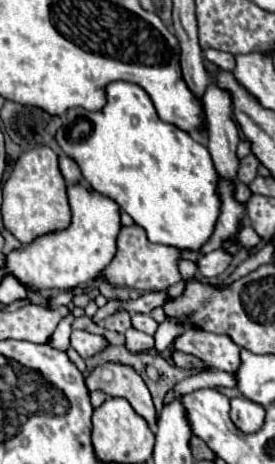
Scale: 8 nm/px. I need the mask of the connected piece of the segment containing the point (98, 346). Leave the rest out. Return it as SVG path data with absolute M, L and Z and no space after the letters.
M73 331L71 333L71 347L83 359L89 359L89 357L101 353L107 345L109 345L109 341L101 335L93 335L93 333L87 333L87 331Z

